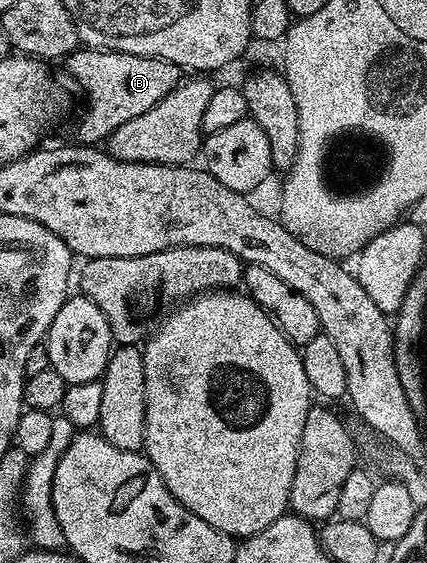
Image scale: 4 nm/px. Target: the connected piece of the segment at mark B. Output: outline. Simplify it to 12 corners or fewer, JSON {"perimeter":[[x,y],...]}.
{"perimeter":[[78,48],[82,146],[155,108],[182,81],[162,58]]}

